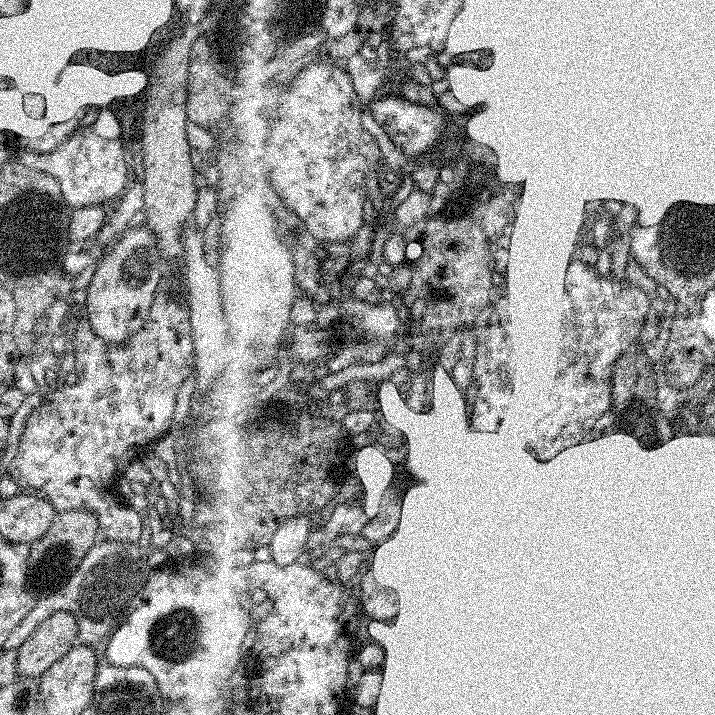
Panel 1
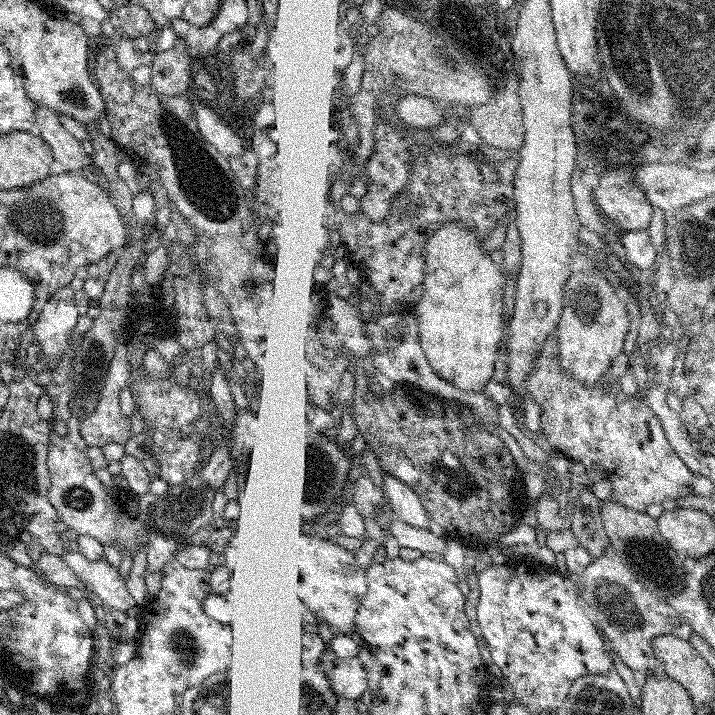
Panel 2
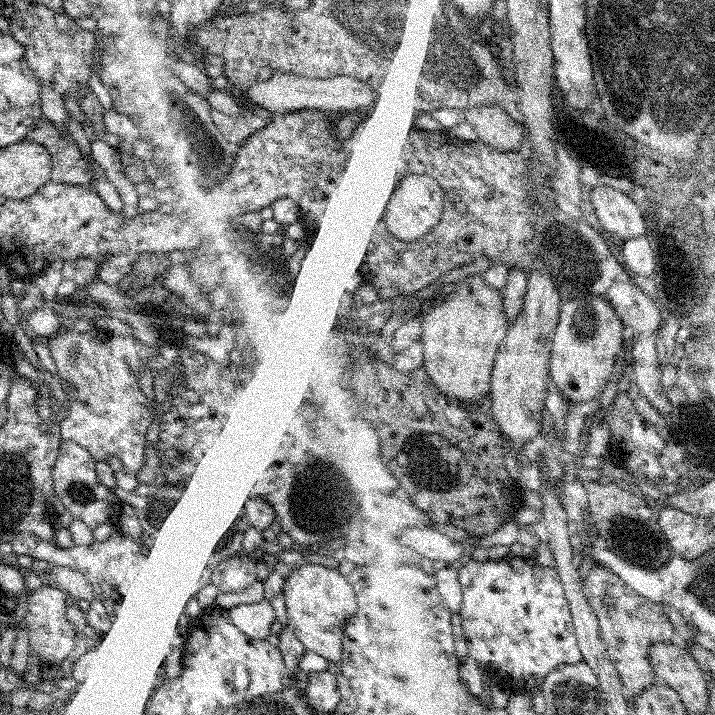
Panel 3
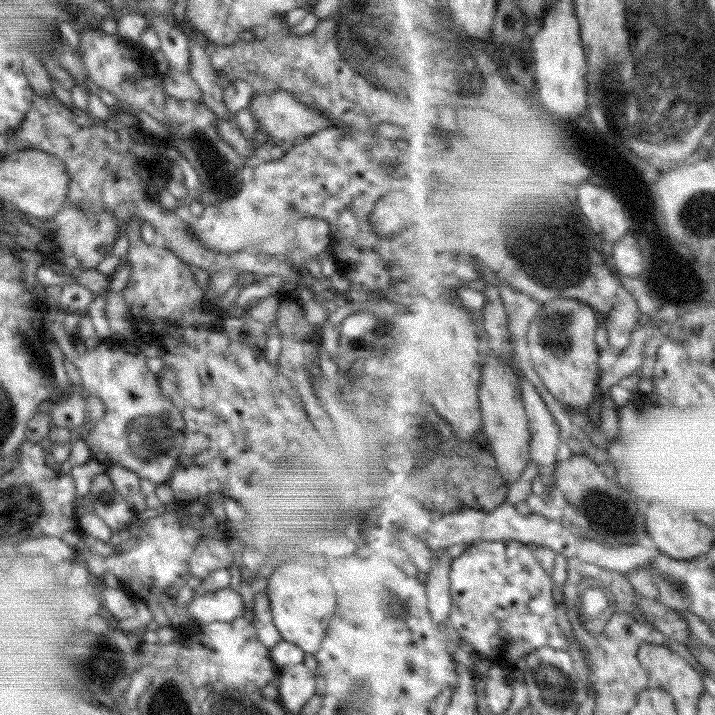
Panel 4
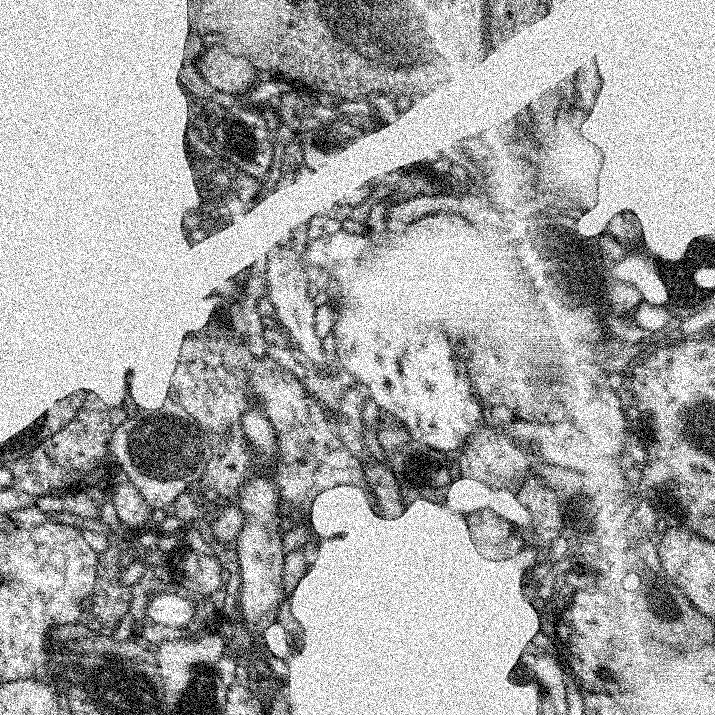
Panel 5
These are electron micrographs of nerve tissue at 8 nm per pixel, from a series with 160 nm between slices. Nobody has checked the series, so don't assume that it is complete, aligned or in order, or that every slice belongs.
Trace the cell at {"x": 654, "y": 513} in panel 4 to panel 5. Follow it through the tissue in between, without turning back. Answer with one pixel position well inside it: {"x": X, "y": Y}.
{"x": 706, "y": 574}

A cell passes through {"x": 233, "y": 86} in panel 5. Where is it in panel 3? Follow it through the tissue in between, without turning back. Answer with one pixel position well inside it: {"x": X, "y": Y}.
{"x": 285, "y": 93}

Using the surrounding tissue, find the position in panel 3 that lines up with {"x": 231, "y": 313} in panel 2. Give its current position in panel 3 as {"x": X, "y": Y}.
{"x": 232, "y": 316}

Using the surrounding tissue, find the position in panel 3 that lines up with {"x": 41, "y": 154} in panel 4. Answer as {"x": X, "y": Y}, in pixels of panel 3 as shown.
{"x": 31, "y": 147}

